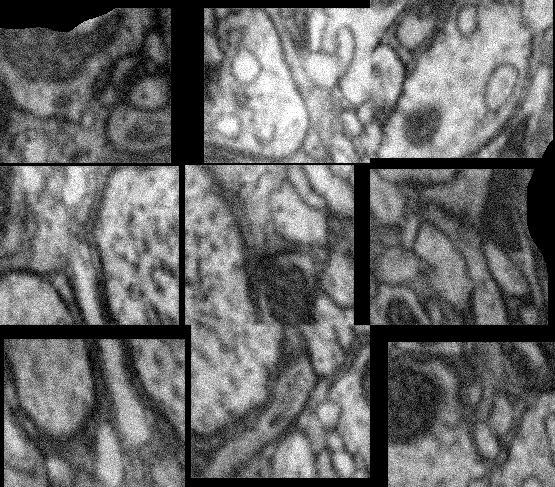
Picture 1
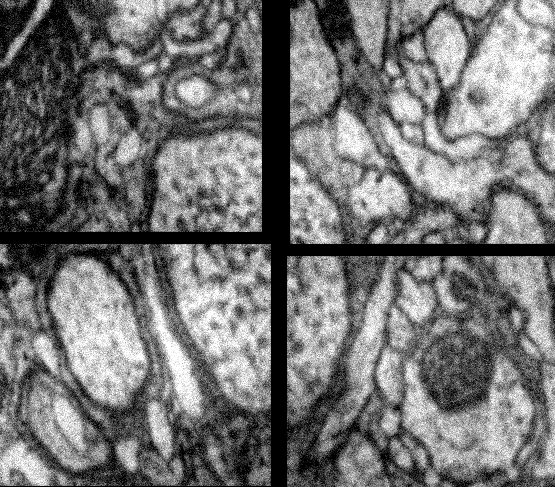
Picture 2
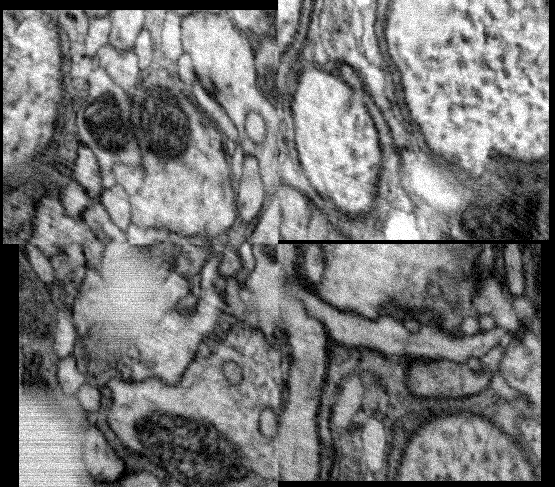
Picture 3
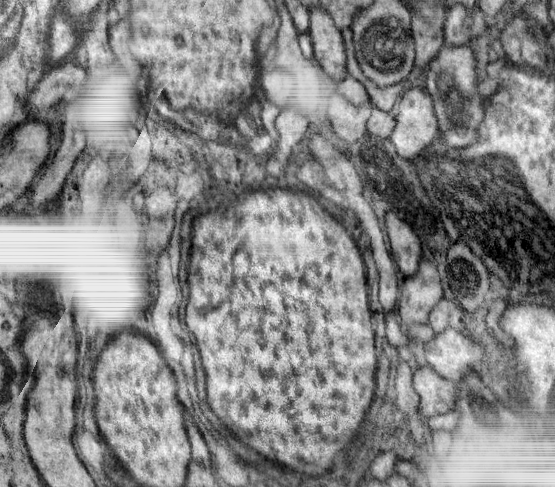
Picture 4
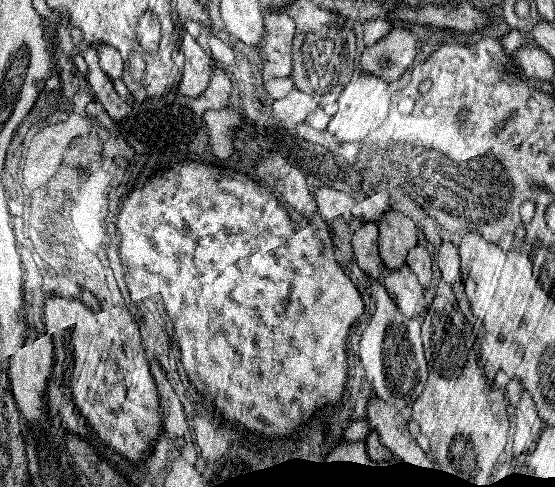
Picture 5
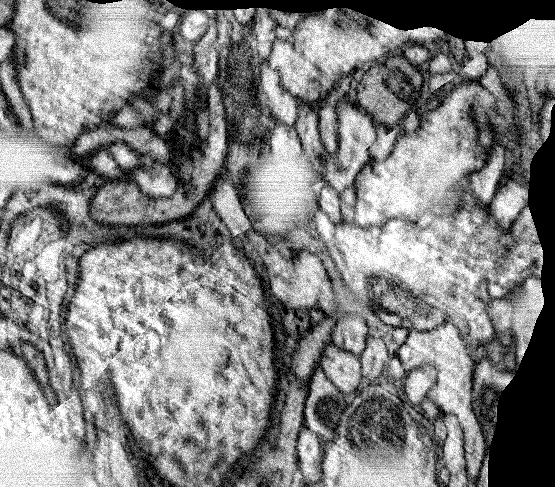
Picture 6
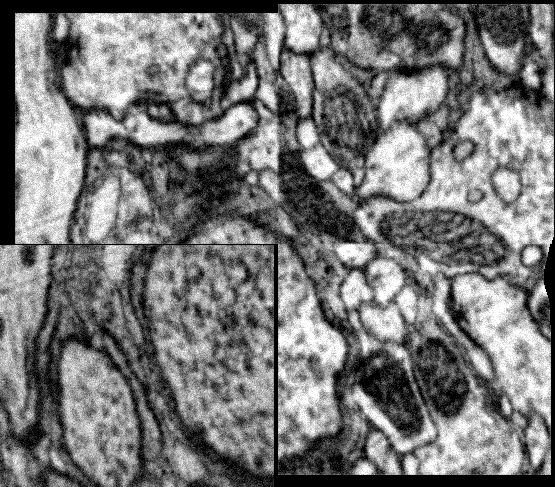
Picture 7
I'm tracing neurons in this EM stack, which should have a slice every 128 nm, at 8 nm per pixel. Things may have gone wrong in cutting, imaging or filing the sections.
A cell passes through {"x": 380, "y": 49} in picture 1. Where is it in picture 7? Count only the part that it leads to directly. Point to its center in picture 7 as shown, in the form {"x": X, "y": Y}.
{"x": 413, "y": 95}

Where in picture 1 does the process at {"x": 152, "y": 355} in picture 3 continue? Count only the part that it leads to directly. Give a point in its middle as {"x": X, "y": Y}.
{"x": 440, "y": 119}

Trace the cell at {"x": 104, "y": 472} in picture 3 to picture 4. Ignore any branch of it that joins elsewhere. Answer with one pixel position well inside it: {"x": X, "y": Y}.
{"x": 406, "y": 249}

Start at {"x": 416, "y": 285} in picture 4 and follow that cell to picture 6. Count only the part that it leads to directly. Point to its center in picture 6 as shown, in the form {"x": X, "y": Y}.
{"x": 349, "y": 336}

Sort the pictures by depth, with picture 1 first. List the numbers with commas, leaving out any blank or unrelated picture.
1, 2, 6, 3, 7, 5, 4

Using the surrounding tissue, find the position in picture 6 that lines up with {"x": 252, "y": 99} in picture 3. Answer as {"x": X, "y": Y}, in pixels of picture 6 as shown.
{"x": 469, "y": 419}

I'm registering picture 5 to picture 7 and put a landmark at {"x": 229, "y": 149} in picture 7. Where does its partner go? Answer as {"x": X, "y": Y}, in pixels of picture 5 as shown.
{"x": 179, "y": 104}

